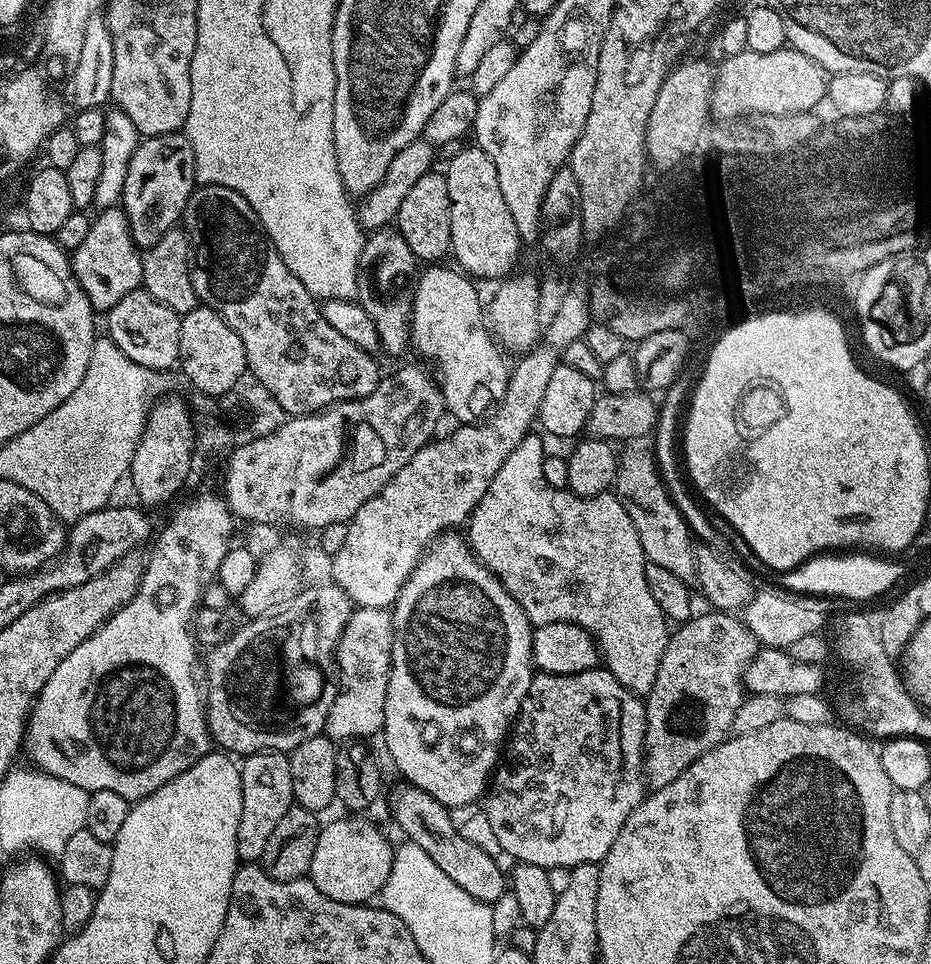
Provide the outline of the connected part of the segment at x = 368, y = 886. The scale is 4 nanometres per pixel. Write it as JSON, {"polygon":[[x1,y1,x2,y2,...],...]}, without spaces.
{"polygon":[[344,814,341,820,332,820,329,824,325,823,320,829,320,837,318,838,318,846,314,846,314,859,310,861,310,870,307,879,314,882,314,886,318,886,318,890,322,890,322,894,326,894,326,898,334,898,334,902,346,902,347,904,368,904,375,901,379,897,380,892,386,886,386,878,390,878,390,866,392,865,392,857,394,855,393,841,388,841,384,837,384,832,376,824,371,824,365,817,360,814]]}

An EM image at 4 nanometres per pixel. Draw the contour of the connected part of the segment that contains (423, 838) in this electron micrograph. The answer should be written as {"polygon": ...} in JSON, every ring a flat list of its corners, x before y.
{"polygon":[[401,783,401,788,392,792,392,816,396,824,405,832,411,843,422,846,434,863,448,875,454,883,462,886,470,898,474,898,483,904,493,904,506,890,506,872,500,869,500,860,497,857,486,854,479,846,474,846,462,838,460,829,452,821,452,814,446,805,438,802,426,790,416,787,415,783]]}

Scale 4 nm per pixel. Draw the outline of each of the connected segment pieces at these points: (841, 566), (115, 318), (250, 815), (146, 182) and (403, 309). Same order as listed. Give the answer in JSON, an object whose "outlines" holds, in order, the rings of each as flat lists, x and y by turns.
{"outlines":[[[821,554,789,572,779,573,778,584,789,592,803,592,821,598,841,596,844,600,872,600,899,582,904,568,892,560,895,559,881,558,876,554]],[[137,290,126,294,118,306,109,308,106,313,108,319,107,339,114,341,118,350,126,354,135,364,144,368,161,370,160,368,177,367,181,359,179,330,181,313,170,310,148,292]],[[254,752,240,764,242,782,242,818,238,818,238,854,241,861,256,862,263,857,266,842,274,835,278,818,294,806,294,782,290,778,290,762,283,752]],[[183,131,141,139,134,152,134,158,130,158,130,170,126,170,126,186,122,197,122,207,137,248,141,250,152,248,154,242,162,238,162,234,166,234,181,223,186,202,197,187,194,146,190,146,188,137]],[[394,228,375,229,364,242,360,255,357,299,378,328,381,349,400,354,411,343,412,289,418,262,400,232]]]}

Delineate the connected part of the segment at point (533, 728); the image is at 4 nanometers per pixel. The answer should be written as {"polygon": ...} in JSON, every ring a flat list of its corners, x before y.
{"polygon":[[597,666,590,670,582,670,578,674,550,674,537,671,530,682,530,690,520,707,520,713,510,729,510,739,502,752,502,759,490,777,486,795,482,800,482,810,486,818,490,818,490,827,498,838,498,846,506,857,513,856,513,861,522,864,533,864,543,868,573,868,579,864,599,864,610,854,610,846,614,846,614,838,618,838,618,830,630,818,630,814,643,802,646,795,644,779,644,735,646,734,645,701,636,696,607,667]]}

